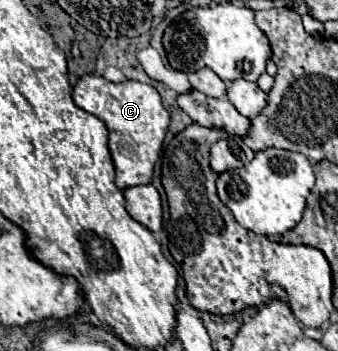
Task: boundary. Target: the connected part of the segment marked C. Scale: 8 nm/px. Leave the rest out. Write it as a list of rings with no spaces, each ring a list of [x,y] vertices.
[[[84,74],[74,86],[72,98],[76,106],[100,118],[108,128],[110,154],[116,168],[116,186],[126,190],[130,186],[150,184],[170,124],[170,114],[164,110],[158,90],[136,80],[114,84],[102,76]]]

